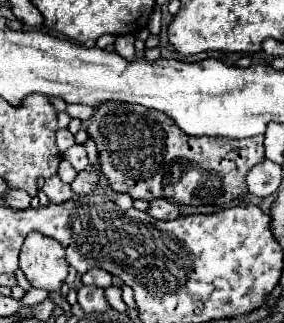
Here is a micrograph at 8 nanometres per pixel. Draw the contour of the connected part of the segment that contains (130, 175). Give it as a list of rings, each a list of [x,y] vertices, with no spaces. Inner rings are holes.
[[[107,102],[95,108],[87,130],[97,142],[101,168],[109,186],[115,192],[127,192],[141,200],[153,200],[159,192],[159,196],[175,204],[229,204],[247,194],[247,170],[265,158],[263,136],[243,140],[195,138],[183,134],[165,114],[123,102]]]

